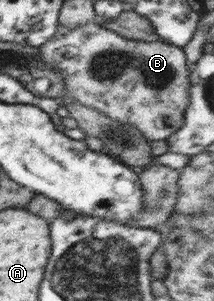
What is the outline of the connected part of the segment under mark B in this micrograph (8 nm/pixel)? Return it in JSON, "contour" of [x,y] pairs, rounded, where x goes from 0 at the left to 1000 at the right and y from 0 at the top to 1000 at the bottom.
{"contour":[[[430,76],[346,96],[271,86],[262,116],[220,143],[187,150],[178,169],[187,193],[243,226],[262,223],[299,259],[294,292],[308,299],[318,346],[364,339],[383,352],[439,359],[514,395],[659,435],[696,468],[776,465],[850,422],[864,369],[888,346],[893,279],[850,159],[752,136],[607,133],[477,93],[472,80]]]}

